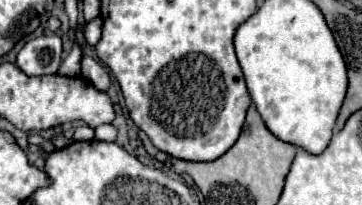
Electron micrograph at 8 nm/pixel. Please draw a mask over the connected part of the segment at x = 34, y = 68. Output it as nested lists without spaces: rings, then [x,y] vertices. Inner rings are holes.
[[[42,35],[24,43],[18,51],[16,65],[26,75],[56,73],[62,63],[62,39],[58,35]]]

